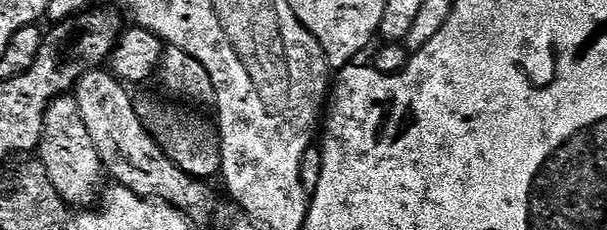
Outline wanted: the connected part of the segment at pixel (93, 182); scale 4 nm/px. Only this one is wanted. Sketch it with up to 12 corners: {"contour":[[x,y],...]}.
{"contour":[[74,95],[45,114],[38,159],[75,208],[100,199],[105,169]]}

